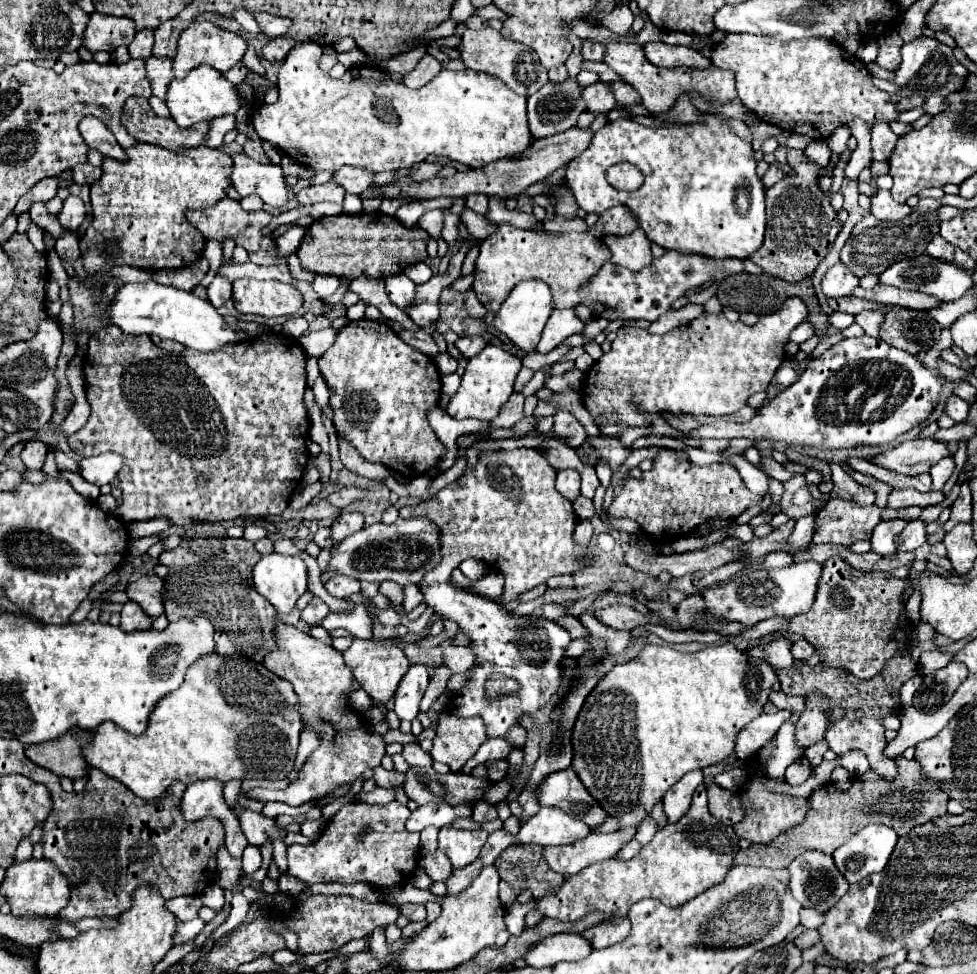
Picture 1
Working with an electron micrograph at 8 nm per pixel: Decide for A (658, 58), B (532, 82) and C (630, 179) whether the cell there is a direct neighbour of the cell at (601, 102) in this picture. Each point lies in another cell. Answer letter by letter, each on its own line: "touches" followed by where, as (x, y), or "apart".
A: apart
B: apart
C: apart

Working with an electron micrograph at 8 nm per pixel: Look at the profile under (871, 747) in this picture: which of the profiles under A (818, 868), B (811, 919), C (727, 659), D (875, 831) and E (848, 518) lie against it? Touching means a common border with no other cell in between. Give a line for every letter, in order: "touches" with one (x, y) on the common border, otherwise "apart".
A: apart
B: apart
C: touches (777, 678)
D: apart
E: apart

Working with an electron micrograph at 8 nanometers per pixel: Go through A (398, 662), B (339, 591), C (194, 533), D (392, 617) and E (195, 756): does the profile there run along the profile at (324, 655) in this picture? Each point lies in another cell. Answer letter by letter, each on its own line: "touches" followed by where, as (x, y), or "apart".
A: touches (347, 665)
B: apart
C: touches (275, 642)
D: apart
E: touches (292, 687)

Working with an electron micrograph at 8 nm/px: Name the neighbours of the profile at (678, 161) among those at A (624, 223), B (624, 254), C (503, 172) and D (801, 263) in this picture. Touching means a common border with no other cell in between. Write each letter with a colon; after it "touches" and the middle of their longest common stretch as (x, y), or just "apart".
A: touches (628, 209)
B: touches (645, 233)
C: touches (582, 150)
D: touches (764, 231)

